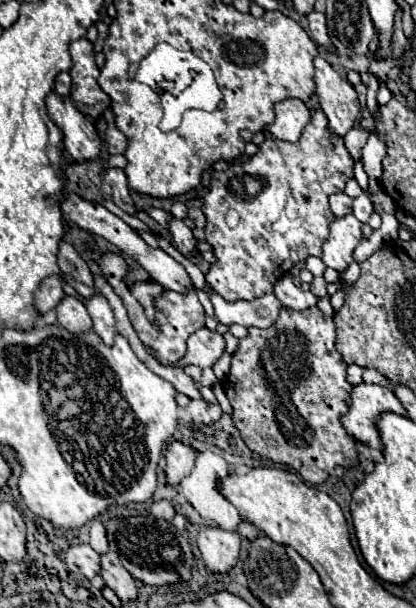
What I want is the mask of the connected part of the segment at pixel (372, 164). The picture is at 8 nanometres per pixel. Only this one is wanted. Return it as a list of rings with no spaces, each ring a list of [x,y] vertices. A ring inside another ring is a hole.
[[[373,131],[363,147],[363,157],[361,157],[363,169],[369,175],[369,193],[381,191],[381,161],[385,157],[385,151],[387,151],[385,143],[379,139],[377,131]]]

